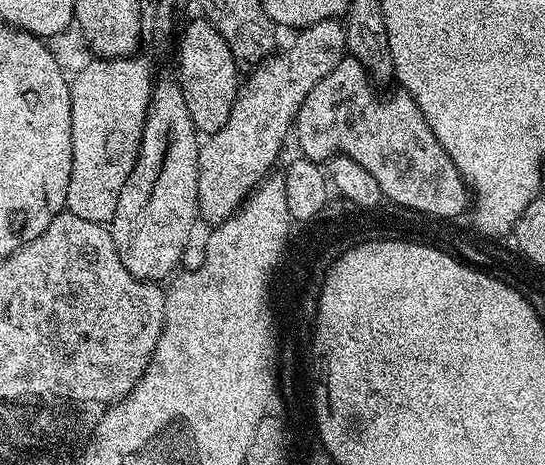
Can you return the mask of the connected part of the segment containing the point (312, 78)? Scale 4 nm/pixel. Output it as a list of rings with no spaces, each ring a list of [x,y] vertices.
[[[332,19],[330,21],[322,21],[321,23],[308,25],[306,29],[298,30],[298,32],[294,34],[294,37],[295,42],[293,42],[284,53],[282,53],[282,51],[272,53],[270,57],[265,57],[262,61],[258,62],[258,64],[248,72],[252,72],[248,77],[246,74],[245,80],[240,84],[239,93],[235,97],[233,107],[229,111],[229,123],[225,123],[225,127],[221,127],[221,131],[210,134],[210,136],[202,142],[199,150],[199,182],[197,183],[197,191],[199,192],[199,217],[202,218],[202,220],[205,219],[211,221],[210,223],[218,223],[224,221],[227,217],[234,215],[236,211],[239,210],[239,206],[250,197],[260,181],[274,170],[271,168],[274,167],[275,160],[278,159],[279,152],[282,151],[283,144],[286,143],[287,137],[289,141],[289,134],[292,132],[295,116],[297,116],[299,108],[303,105],[305,95],[309,95],[309,91],[313,91],[313,87],[317,83],[321,83],[321,79],[325,79],[325,75],[329,75],[329,71],[333,71],[333,67],[337,67],[341,63],[341,59],[347,53],[347,30],[344,22],[339,19]]]

